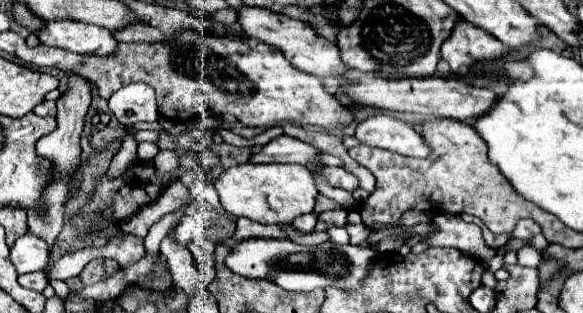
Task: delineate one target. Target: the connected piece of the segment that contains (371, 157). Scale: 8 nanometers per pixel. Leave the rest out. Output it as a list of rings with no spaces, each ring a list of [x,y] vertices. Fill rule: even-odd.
[[[435,119],[425,121],[421,127],[423,139],[433,149],[431,157],[427,159],[403,157],[399,153],[367,145],[349,149],[349,155],[377,177],[375,193],[371,193],[365,205],[359,209],[367,227],[377,223],[395,225],[401,215],[411,209],[429,215],[443,209],[449,213],[475,215],[495,233],[511,233],[515,223],[531,213],[531,203],[519,197],[499,167],[487,159],[487,145],[471,125],[455,119]]]

